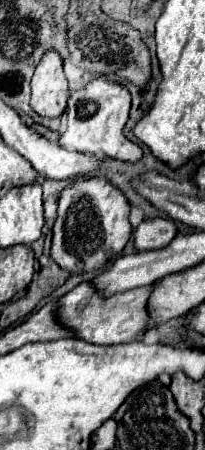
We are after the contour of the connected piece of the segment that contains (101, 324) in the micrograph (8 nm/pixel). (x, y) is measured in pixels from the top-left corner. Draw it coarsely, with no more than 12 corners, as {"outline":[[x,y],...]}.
{"outline":[[88,282],[56,318],[84,342],[142,340],[152,286],[104,300]]}

